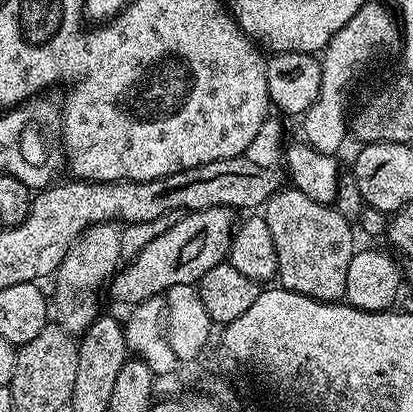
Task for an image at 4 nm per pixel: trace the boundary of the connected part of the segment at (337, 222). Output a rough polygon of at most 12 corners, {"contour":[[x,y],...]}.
{"contour":[[281,189],[262,208],[279,286],[344,299],[353,224]]}

